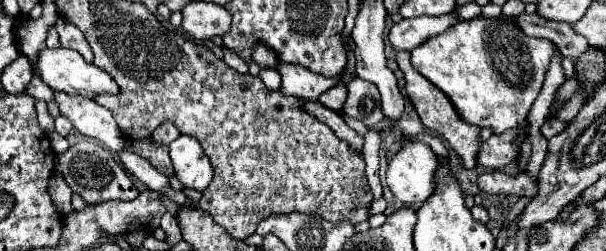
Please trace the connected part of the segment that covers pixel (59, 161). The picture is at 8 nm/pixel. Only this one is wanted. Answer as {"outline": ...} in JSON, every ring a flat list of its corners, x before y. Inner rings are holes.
{"outline":[[94,141,76,143,66,153,58,155,56,157,56,169,64,173,64,179,66,179,68,187,74,193,80,193,84,197,84,201,90,203,90,205,114,201,114,199,130,201,130,199,136,199,138,197,138,189,130,181,130,177,124,171,124,167,114,161,114,157,112,157,110,151,106,151,104,147,100,147]]}

